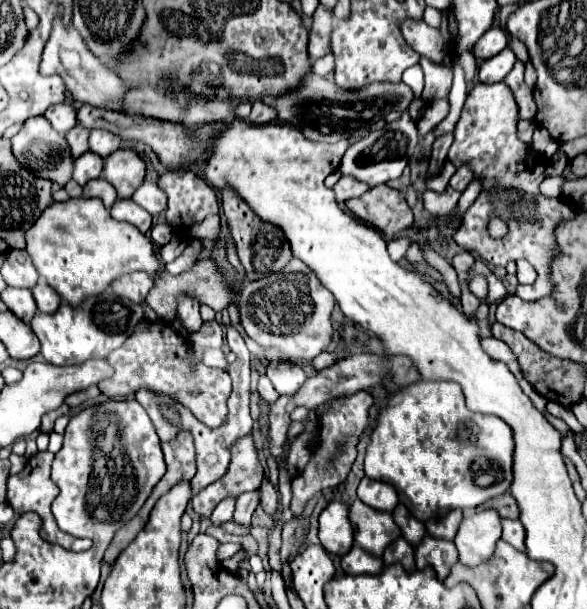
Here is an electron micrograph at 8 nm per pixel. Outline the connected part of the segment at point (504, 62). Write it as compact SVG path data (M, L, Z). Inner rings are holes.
M506 47L504 51L500 51L500 55L494 55L492 59L486 59L486 61L480 63L478 79L482 83L498 83L498 81L502 81L510 73L510 69L514 67L514 63L516 63L516 57Z

